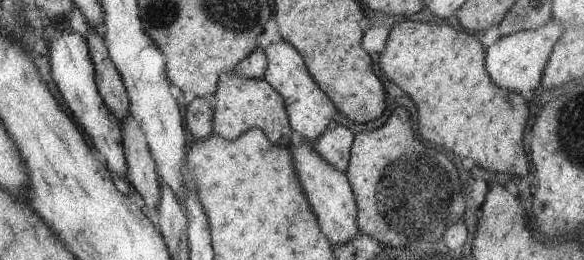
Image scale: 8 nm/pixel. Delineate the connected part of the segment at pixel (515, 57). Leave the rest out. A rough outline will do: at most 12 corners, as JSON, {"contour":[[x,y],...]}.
{"contour":[[543,27],[501,36],[485,51],[495,86],[539,91],[561,35]]}

